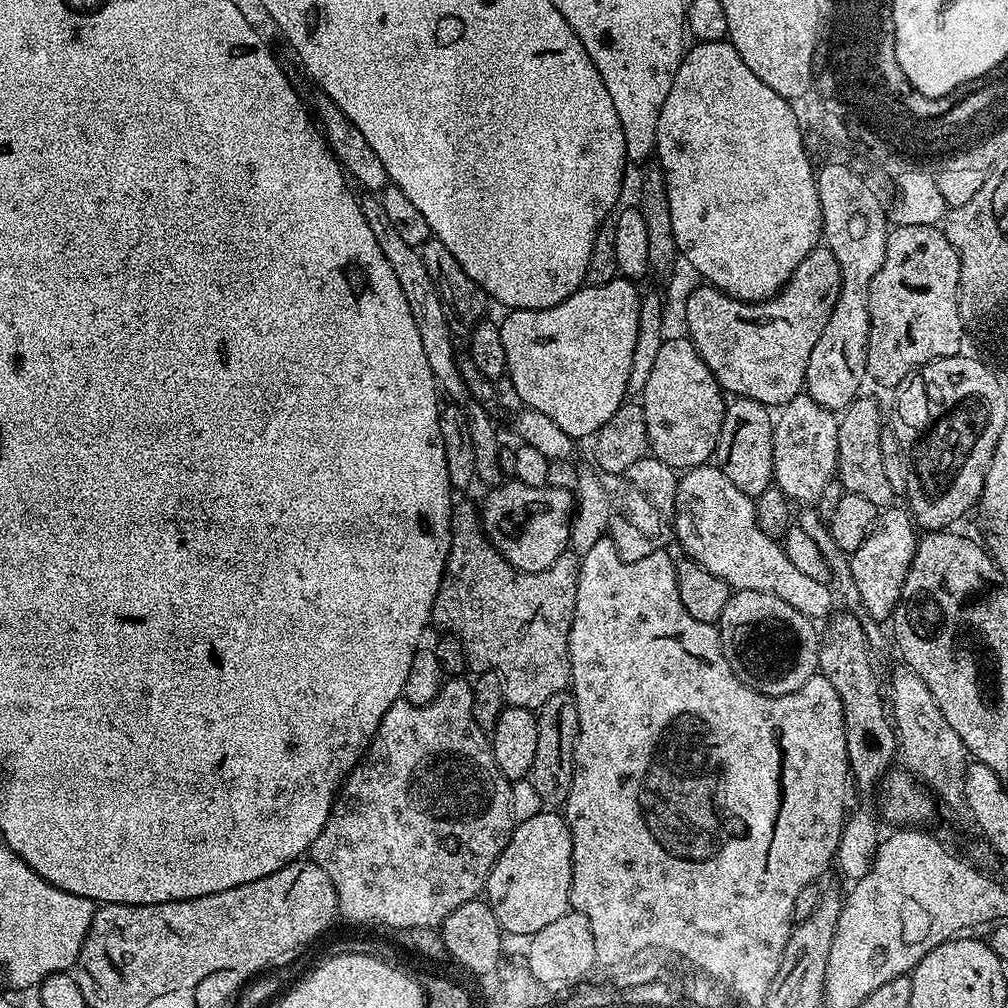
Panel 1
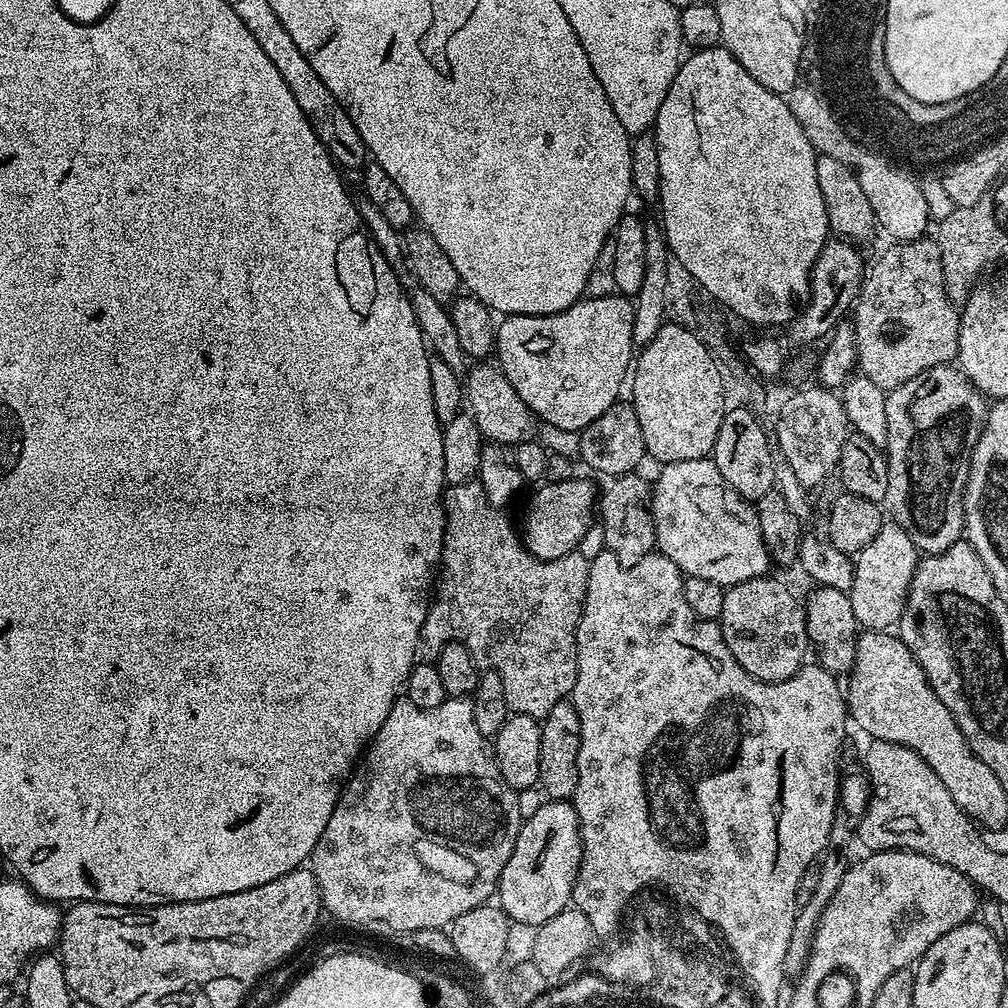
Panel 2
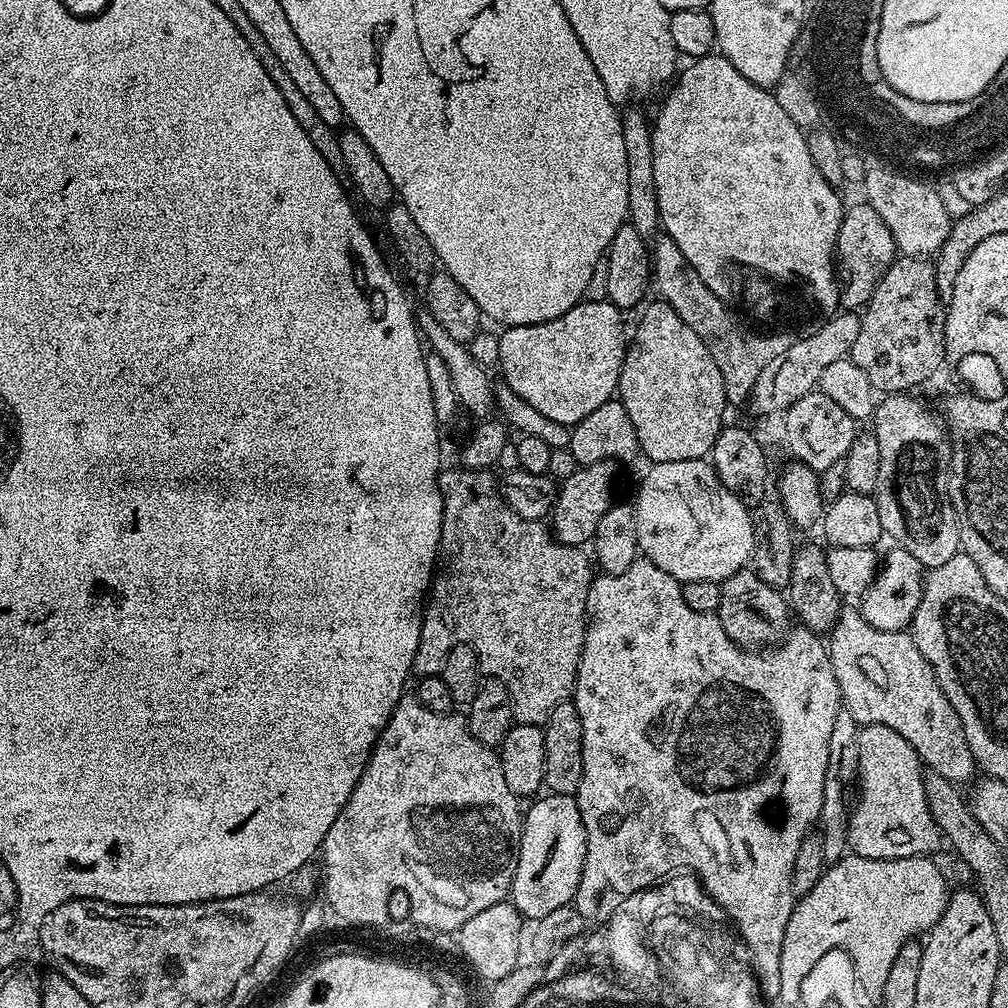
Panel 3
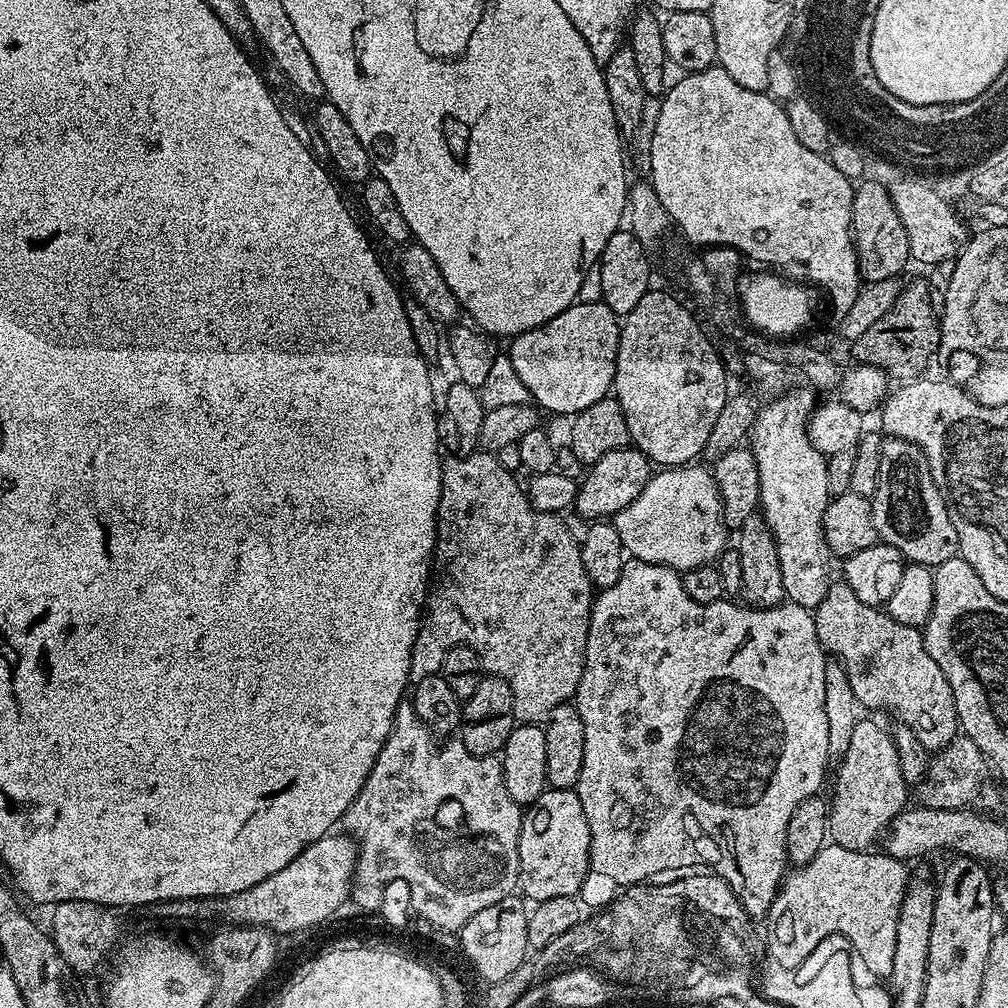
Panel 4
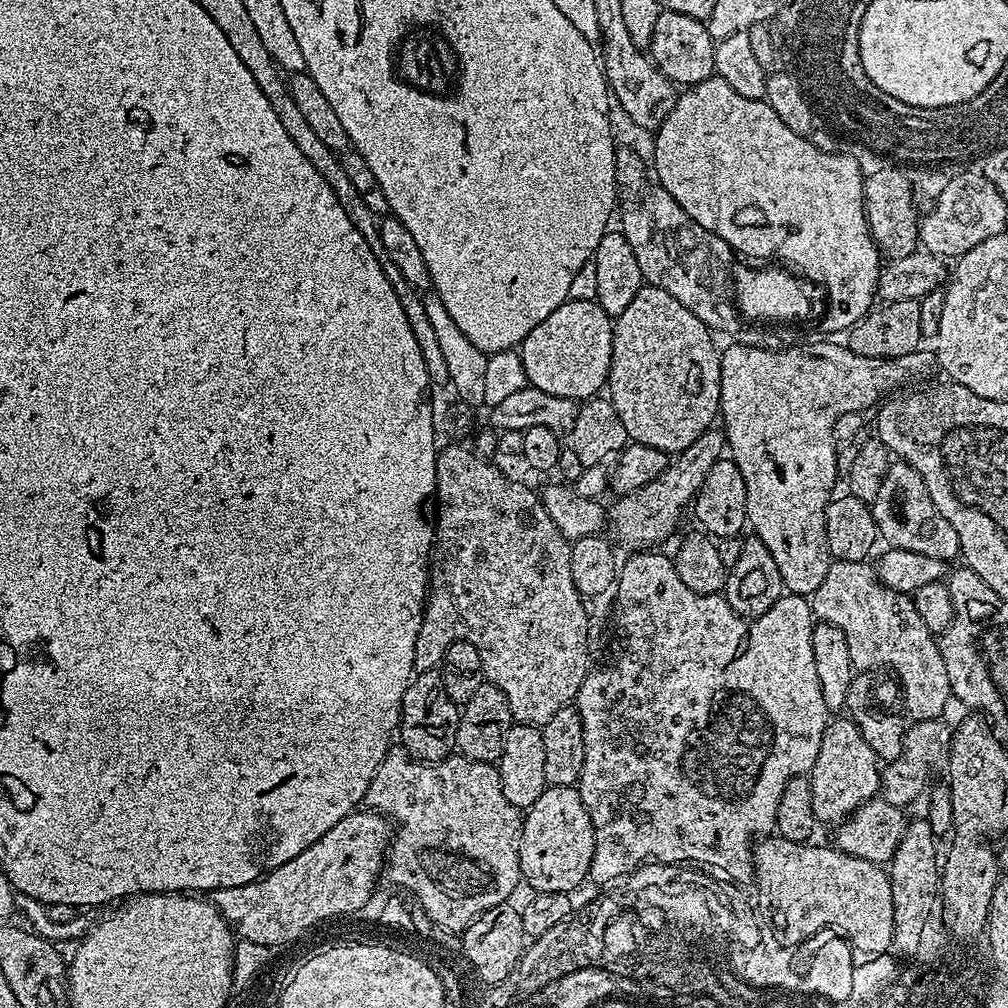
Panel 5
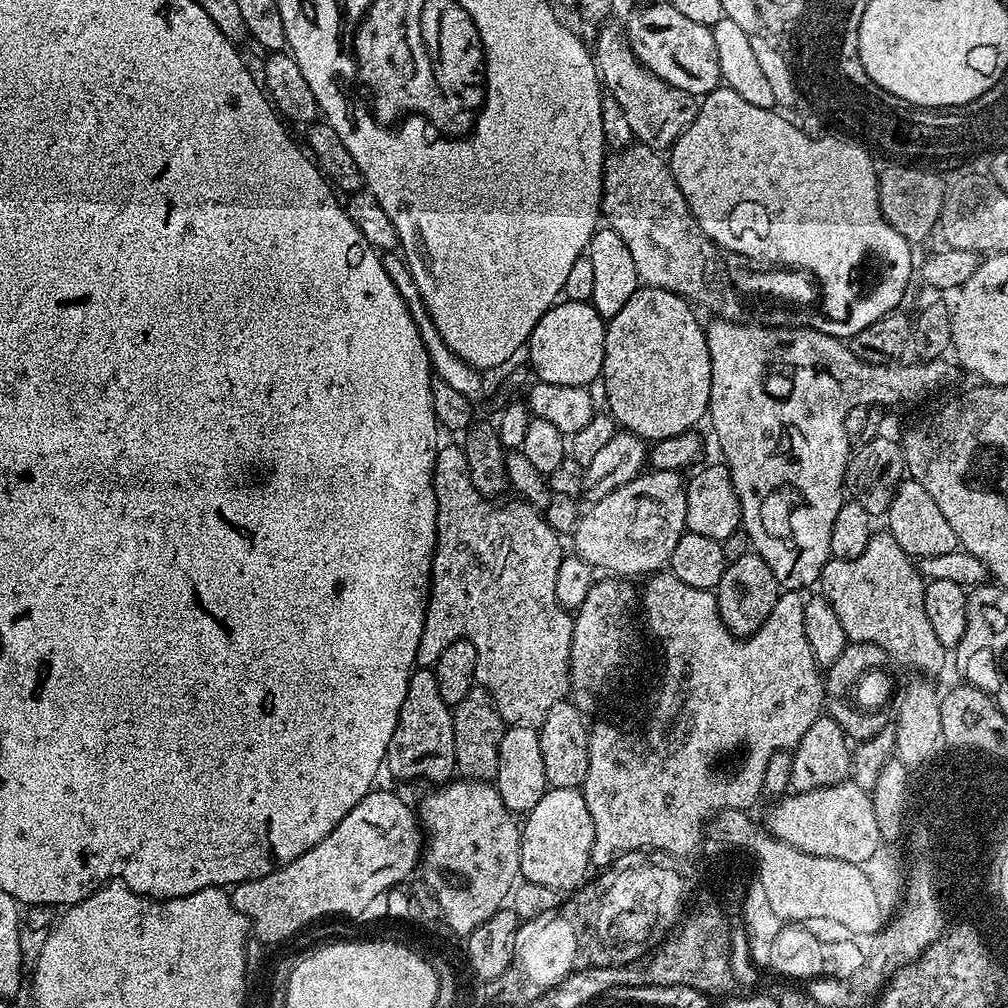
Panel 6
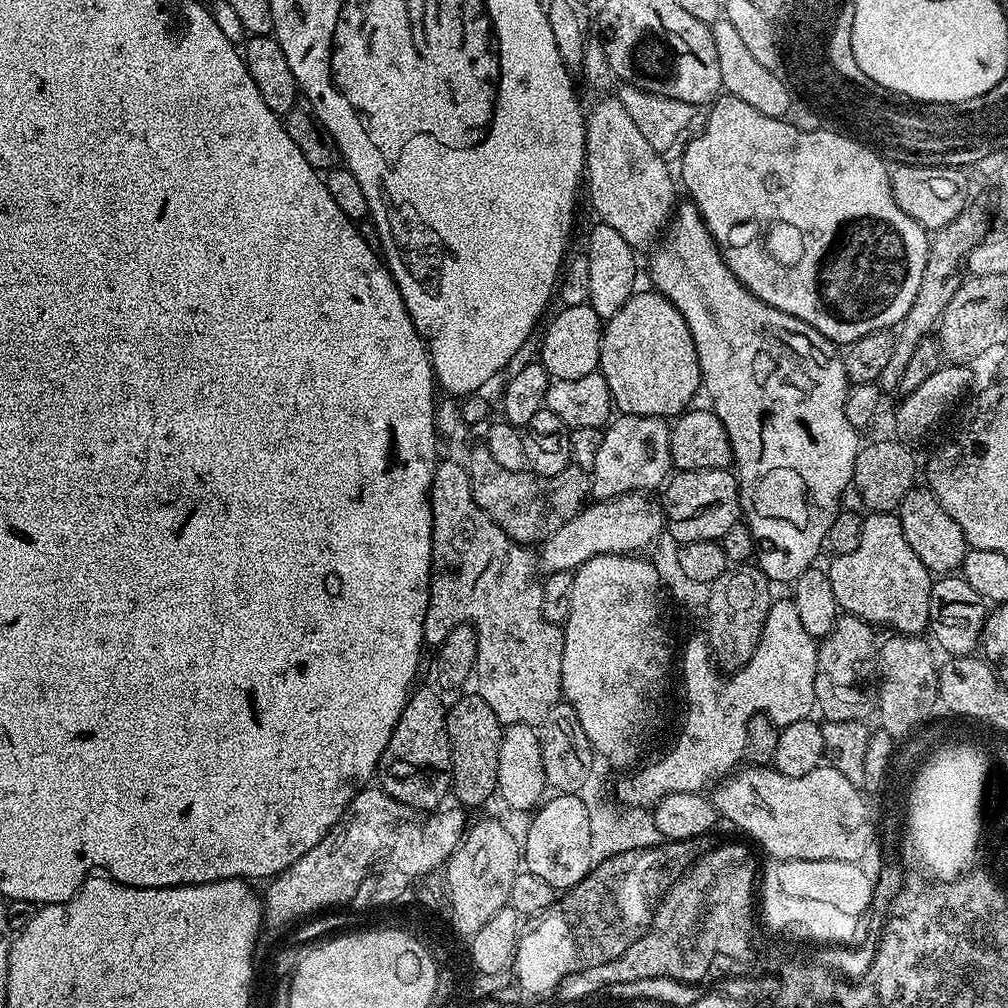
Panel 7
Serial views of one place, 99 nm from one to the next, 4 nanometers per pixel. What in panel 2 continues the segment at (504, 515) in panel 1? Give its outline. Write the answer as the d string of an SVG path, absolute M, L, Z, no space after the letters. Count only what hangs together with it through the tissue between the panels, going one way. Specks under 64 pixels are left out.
M573 478L566 482L544 482L532 496L528 504L528 513L522 524L524 545L540 560L562 558L577 551L586 532L594 526L594 513L598 508L598 488L588 480Z

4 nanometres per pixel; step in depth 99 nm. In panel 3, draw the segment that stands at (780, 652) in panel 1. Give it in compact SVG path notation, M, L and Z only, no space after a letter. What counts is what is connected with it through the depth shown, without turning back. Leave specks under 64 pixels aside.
M751 567L740 568L730 574L720 584L722 602L719 617L722 630L741 648L760 650L765 646L775 646L788 635L790 623L784 616L776 616L780 612L781 589L772 588L762 580L758 572Z

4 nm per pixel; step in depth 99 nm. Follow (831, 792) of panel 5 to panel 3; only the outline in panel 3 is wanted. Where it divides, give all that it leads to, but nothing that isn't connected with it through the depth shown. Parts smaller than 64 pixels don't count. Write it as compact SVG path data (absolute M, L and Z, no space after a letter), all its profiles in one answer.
M866 724L859 729L857 748L860 801L847 817L847 847L851 855L897 860L932 854L942 844L942 837L926 802L925 769L918 753L898 730L877 724Z

